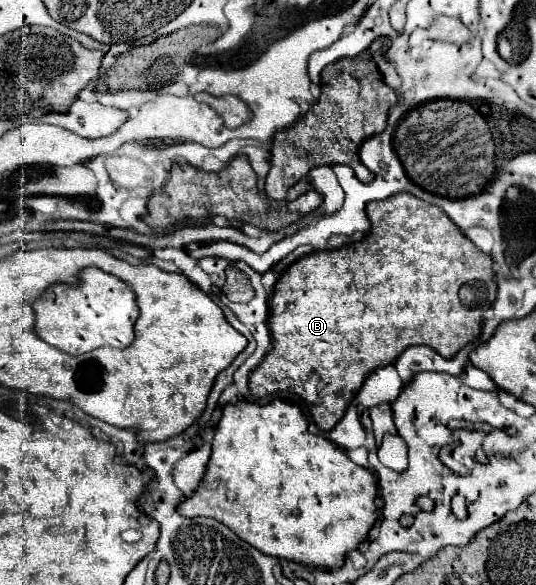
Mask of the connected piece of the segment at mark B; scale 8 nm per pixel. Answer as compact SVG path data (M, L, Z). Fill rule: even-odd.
M397 193L383 201L369 203L367 217L371 217L371 229L361 241L339 249L313 251L297 259L297 263L279 277L273 287L267 319L273 347L249 377L253 397L265 397L277 391L291 391L303 397L313 407L315 425L323 431L337 425L365 377L377 367L391 365L407 347L429 345L439 355L453 357L465 343L475 341L483 313L489 309L489 303L495 301L497 293L491 257L477 249L439 207L411 193ZM473 281L485 287L485 295L479 295L475 307L465 307L457 293L463 283ZM313 375L317 375L321 383L311 385L309 379L313 379Z

